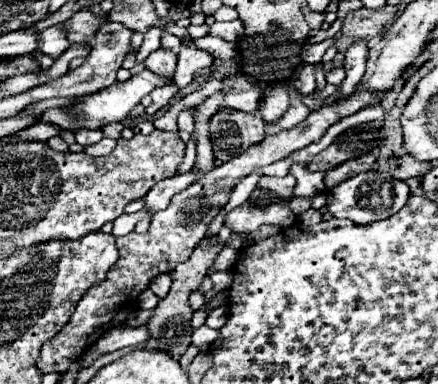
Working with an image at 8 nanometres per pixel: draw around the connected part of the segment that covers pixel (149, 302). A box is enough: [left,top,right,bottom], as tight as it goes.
[139,288,159,308]

